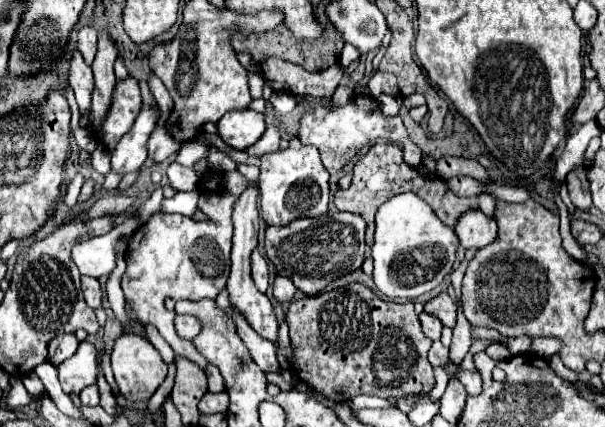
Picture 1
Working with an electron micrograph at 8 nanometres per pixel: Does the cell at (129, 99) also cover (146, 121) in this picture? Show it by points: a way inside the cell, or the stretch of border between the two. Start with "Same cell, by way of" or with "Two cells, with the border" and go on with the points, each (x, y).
Two cells, with the border (110, 152), (116, 148), (118, 141), (132, 129), (138, 115), (140, 115), (143, 101), (139, 80)

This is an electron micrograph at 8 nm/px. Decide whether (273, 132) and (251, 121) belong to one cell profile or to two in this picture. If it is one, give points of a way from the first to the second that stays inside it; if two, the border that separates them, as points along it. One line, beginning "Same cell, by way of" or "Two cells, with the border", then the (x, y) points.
Two cells, with the border (246, 150), (252, 147), (252, 145), (255, 145), (264, 136), (267, 127)

